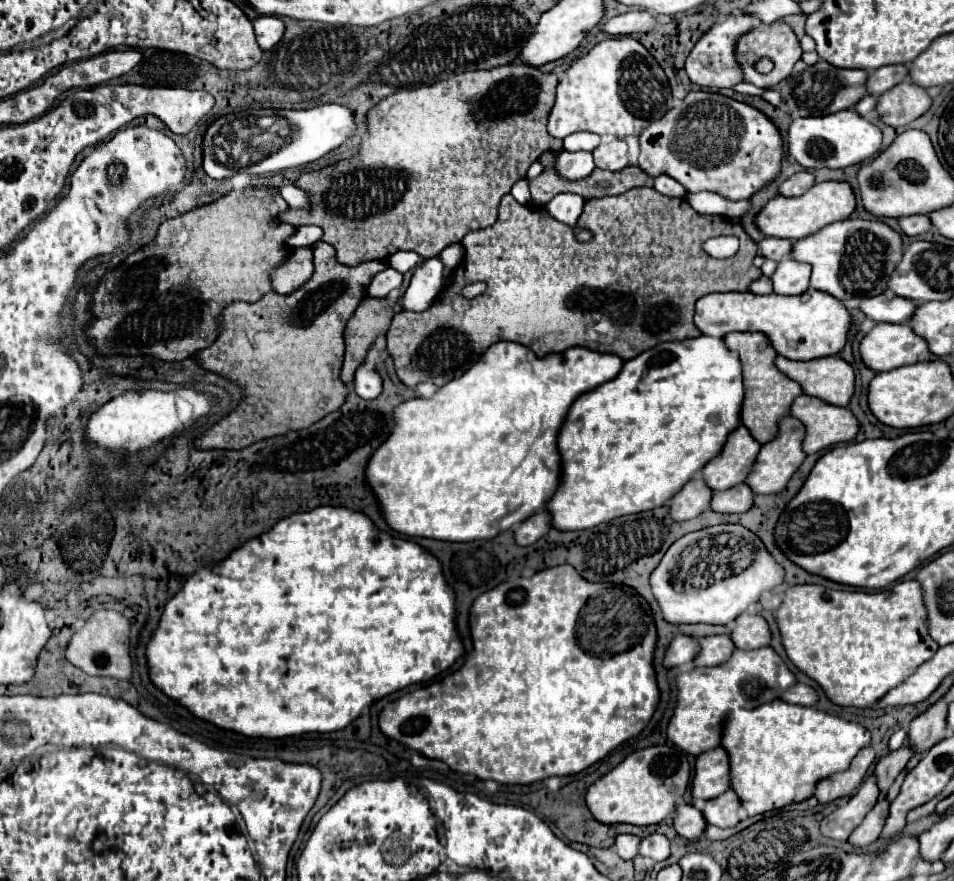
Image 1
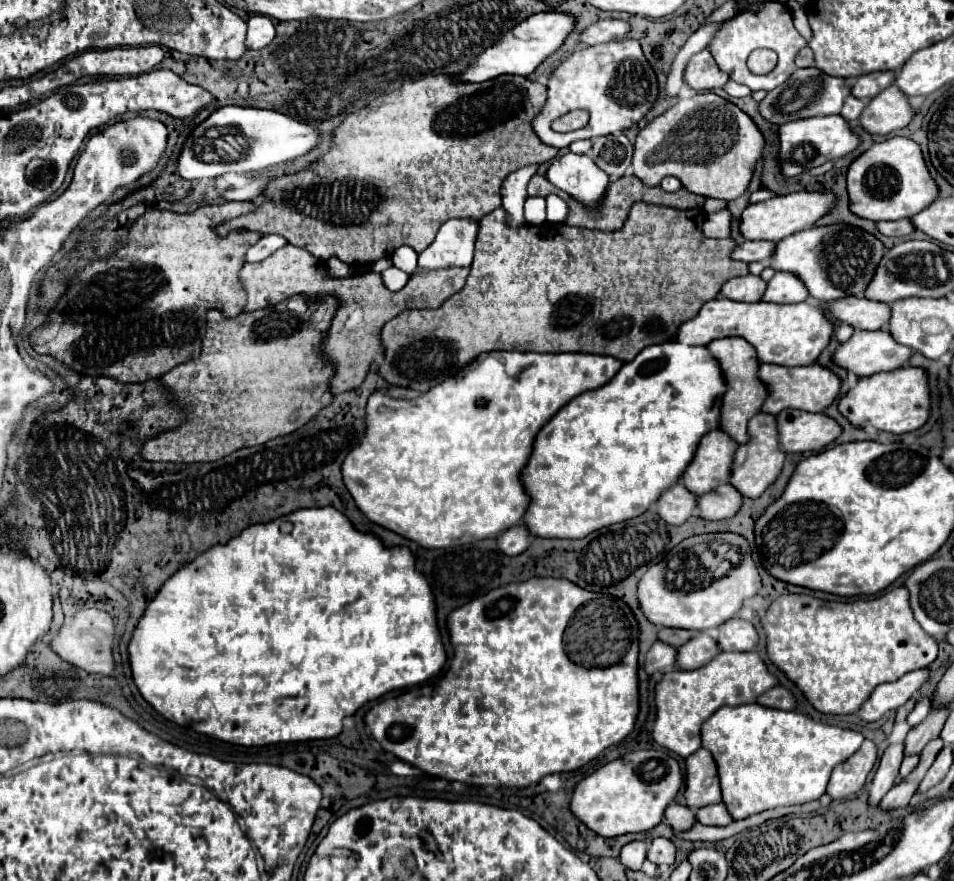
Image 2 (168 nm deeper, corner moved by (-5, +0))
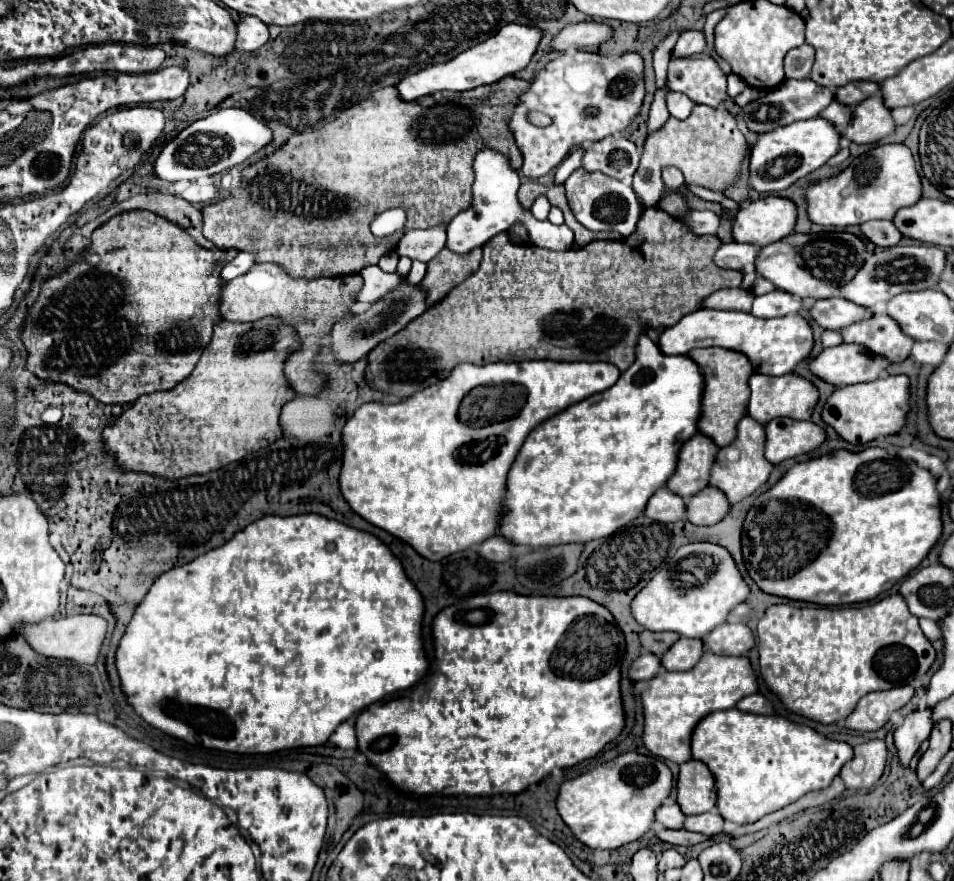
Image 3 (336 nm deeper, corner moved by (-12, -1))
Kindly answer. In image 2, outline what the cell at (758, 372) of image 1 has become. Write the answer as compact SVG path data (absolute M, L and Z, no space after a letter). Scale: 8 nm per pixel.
M743 338L713 340L713 342L707 344L707 348L713 354L713 358L719 362L725 384L727 384L727 390L725 390L725 394L721 398L721 424L719 424L719 428L723 432L727 432L737 444L745 444L745 440L749 440L747 420L751 416L755 416L757 412L761 412L763 400L767 396L765 384L757 378L757 370L759 370L757 354L755 354L753 346Z

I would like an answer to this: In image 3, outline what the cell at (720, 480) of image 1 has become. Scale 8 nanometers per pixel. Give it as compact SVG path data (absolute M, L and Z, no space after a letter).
M696 433L682 447L678 455L678 469L666 485L684 499L694 497L710 485L710 473L716 463L718 451L720 447L716 447L710 437Z

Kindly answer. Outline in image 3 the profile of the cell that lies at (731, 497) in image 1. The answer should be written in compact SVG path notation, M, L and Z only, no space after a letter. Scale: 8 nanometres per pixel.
M708 487L696 497L686 499L688 521L694 525L714 525L728 515L730 507L728 497L716 487Z

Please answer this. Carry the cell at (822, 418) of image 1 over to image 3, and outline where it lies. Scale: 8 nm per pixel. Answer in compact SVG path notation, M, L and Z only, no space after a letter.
M780 417L766 423L766 459L772 463L814 451L824 441L826 431L812 421Z

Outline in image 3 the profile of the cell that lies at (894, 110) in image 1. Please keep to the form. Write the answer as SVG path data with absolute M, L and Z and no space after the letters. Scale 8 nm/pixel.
M872 95L856 105L852 123L842 131L842 135L854 143L876 143L882 137L890 135L894 129L896 123L892 109L884 105L882 95Z

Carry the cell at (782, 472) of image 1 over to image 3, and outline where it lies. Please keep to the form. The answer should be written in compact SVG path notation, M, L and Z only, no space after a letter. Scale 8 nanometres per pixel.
M746 415L738 423L736 441L718 451L716 465L710 475L710 485L724 491L728 501L734 505L734 503L750 497L758 487L762 487L768 481L772 469L774 469L774 465L770 461L766 461L766 457L764 457L764 425L754 421L750 415Z

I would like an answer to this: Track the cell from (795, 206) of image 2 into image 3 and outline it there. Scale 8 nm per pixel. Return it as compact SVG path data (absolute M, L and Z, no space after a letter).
M768 195L764 199L752 201L748 207L736 213L732 235L738 243L770 245L794 233L798 221L798 207L794 201Z

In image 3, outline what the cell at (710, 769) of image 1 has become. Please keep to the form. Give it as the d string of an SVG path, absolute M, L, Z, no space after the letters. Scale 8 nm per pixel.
M690 759L680 765L676 789L678 805L686 815L716 811L716 779L702 761Z

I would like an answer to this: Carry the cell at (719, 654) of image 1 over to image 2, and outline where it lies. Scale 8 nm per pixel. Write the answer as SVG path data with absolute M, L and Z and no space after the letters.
M697 632L689 642L683 644L683 648L677 650L677 666L681 670L695 670L707 664L717 654L719 654L717 642L709 634Z

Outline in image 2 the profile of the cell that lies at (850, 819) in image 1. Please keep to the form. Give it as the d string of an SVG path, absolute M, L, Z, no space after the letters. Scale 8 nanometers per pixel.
M889 744L887 746L887 750L881 756L881 762L879 762L879 768L875 772L875 778L873 778L873 786L871 786L871 794L869 794L871 804L881 802L881 798L895 784L895 778L899 774L899 766L901 766L903 758L905 758L903 744Z

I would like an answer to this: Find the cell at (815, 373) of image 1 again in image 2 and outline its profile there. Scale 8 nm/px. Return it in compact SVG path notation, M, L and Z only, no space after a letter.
M763 364L759 368L759 380L767 386L763 412L773 414L773 416L785 408L797 408L803 412L823 412L839 396L839 388L841 388L841 380L831 370L817 364L797 366L797 368Z

